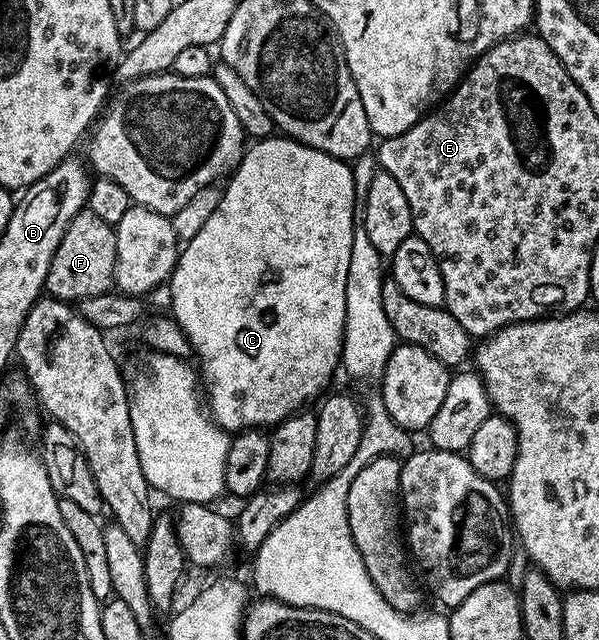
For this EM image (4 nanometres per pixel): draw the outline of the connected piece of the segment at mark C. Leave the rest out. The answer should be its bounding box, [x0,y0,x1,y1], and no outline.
[169,135,357,431]

